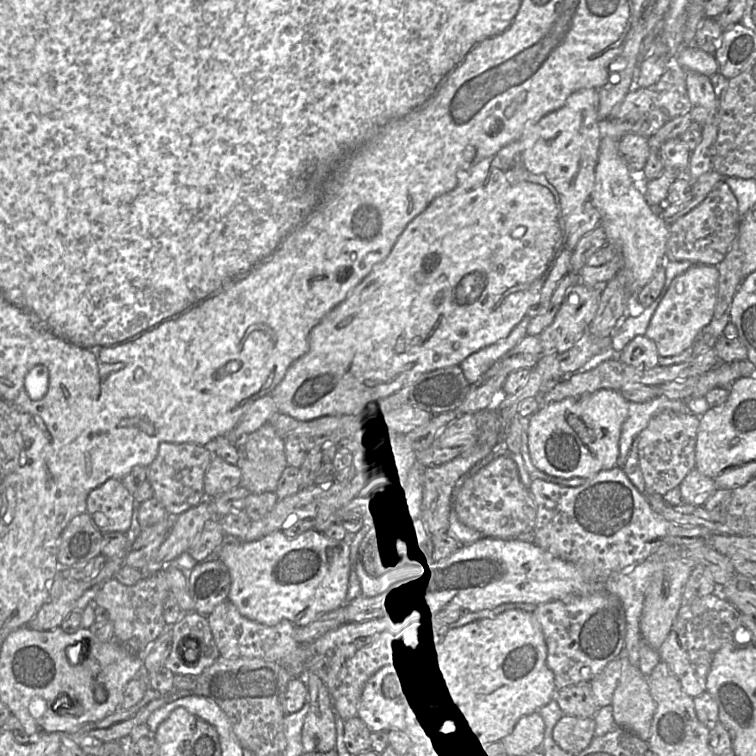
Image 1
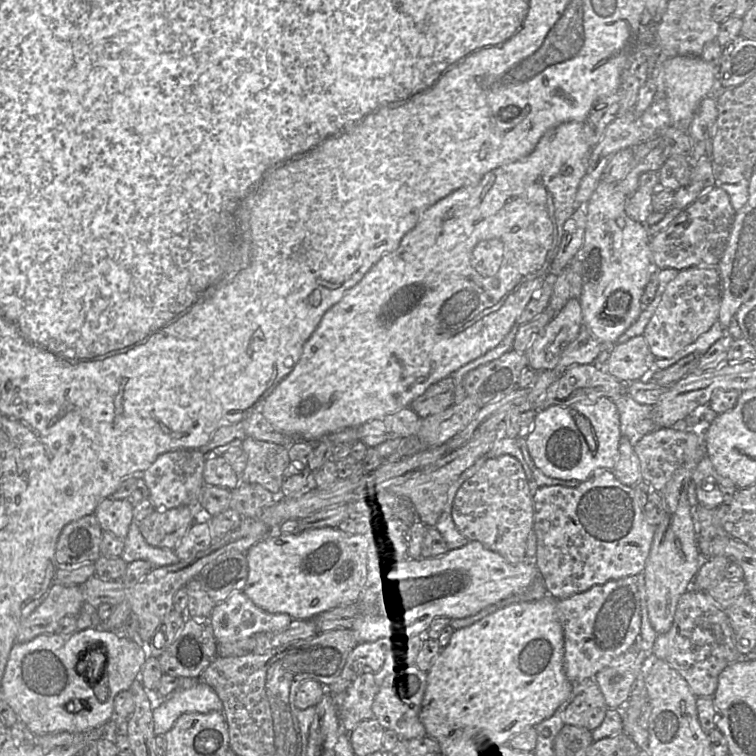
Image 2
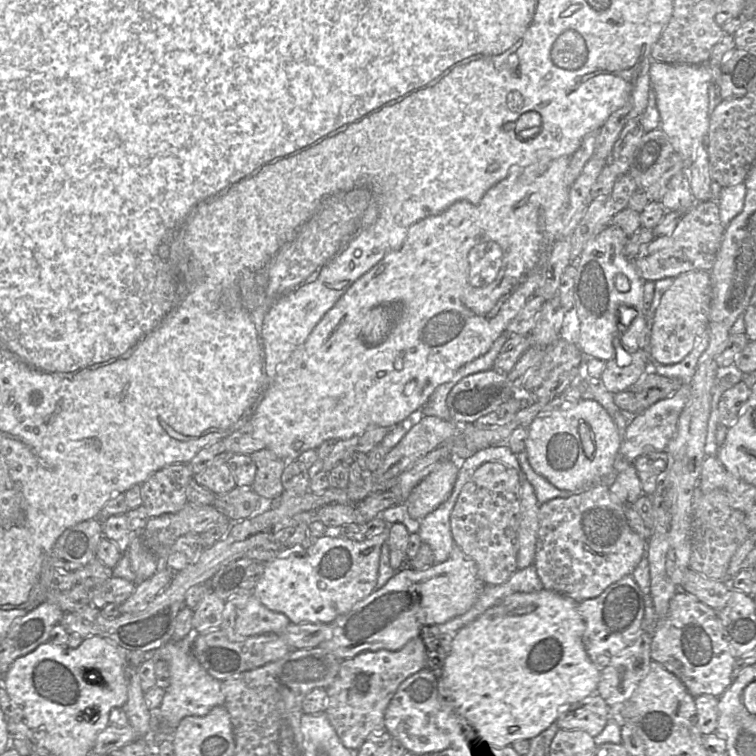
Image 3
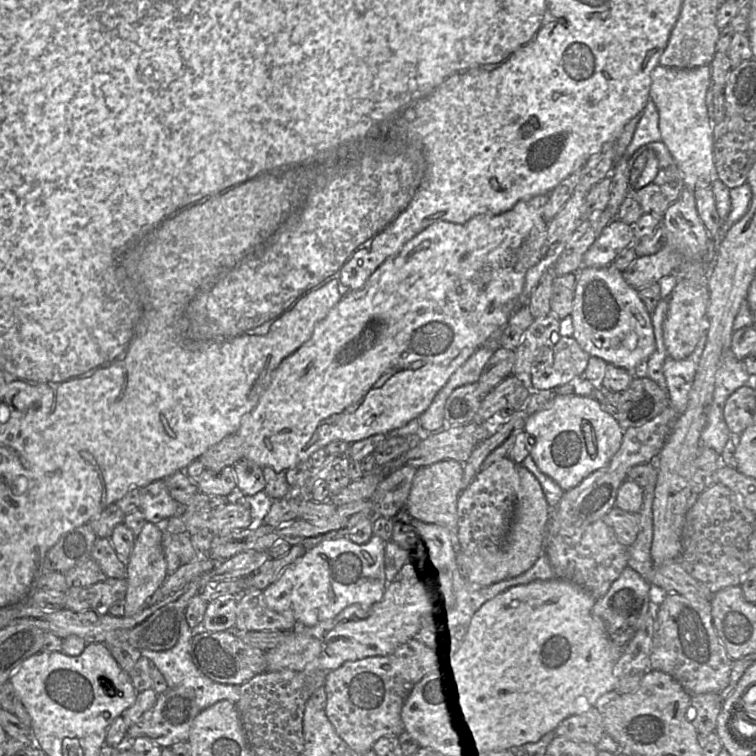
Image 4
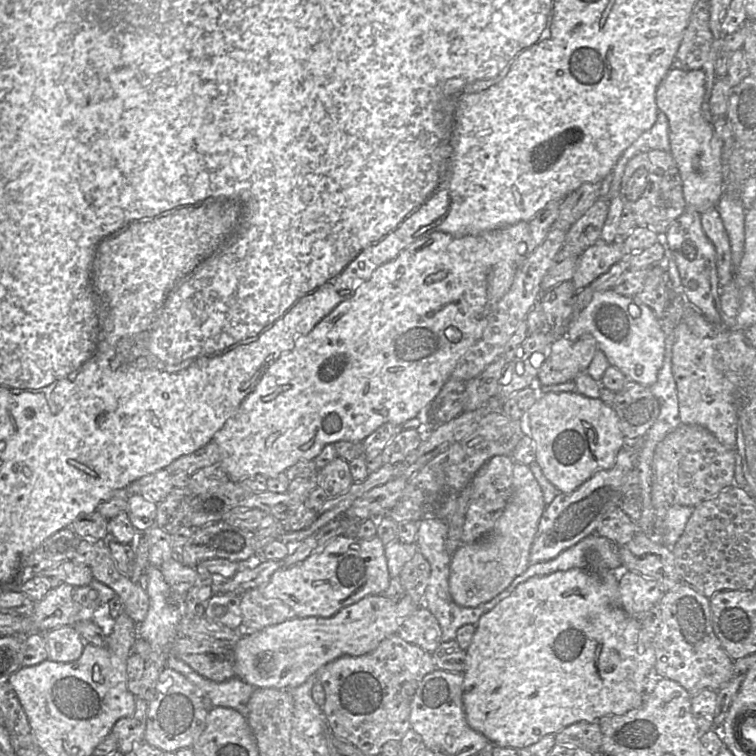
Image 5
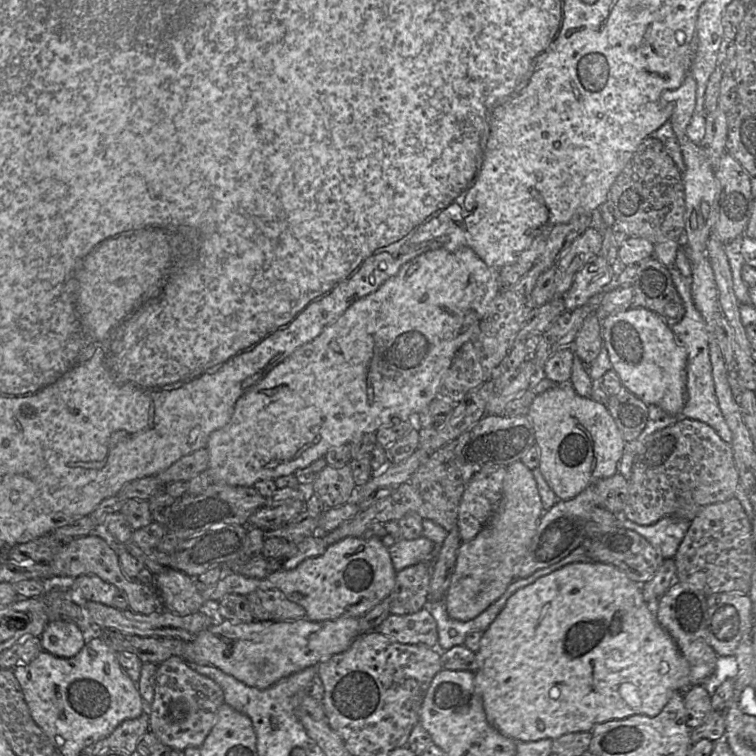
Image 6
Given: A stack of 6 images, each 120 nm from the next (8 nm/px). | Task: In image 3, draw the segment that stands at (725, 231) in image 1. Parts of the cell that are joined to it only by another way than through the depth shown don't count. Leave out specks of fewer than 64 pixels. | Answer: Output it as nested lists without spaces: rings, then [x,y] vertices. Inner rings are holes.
[[[716,199],[696,202],[682,215],[673,233],[656,237],[641,246],[639,254],[633,260],[644,281],[657,281],[666,277],[676,278],[692,270],[711,271],[716,260],[726,227],[720,220],[720,211]]]

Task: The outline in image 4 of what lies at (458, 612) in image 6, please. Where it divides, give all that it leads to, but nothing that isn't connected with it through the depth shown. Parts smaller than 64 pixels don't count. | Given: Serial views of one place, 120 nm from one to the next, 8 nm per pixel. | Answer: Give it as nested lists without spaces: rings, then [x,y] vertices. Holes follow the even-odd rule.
[[[522,464],[518,465],[520,490],[514,517],[505,544],[492,556],[467,556],[456,554],[456,564],[462,577],[471,584],[490,586],[519,576],[529,570],[545,552],[545,529],[552,508],[547,503],[542,486],[537,478]]]

